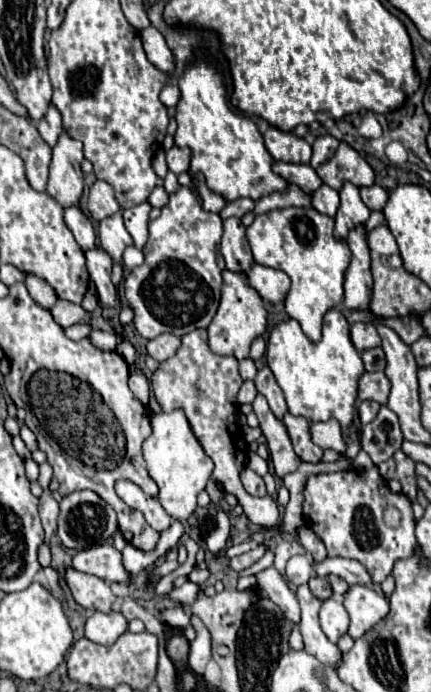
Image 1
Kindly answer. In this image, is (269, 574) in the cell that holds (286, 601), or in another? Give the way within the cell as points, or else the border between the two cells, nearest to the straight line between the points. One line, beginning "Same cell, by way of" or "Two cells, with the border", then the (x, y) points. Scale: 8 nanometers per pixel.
Same cell, by way of (281, 588)

